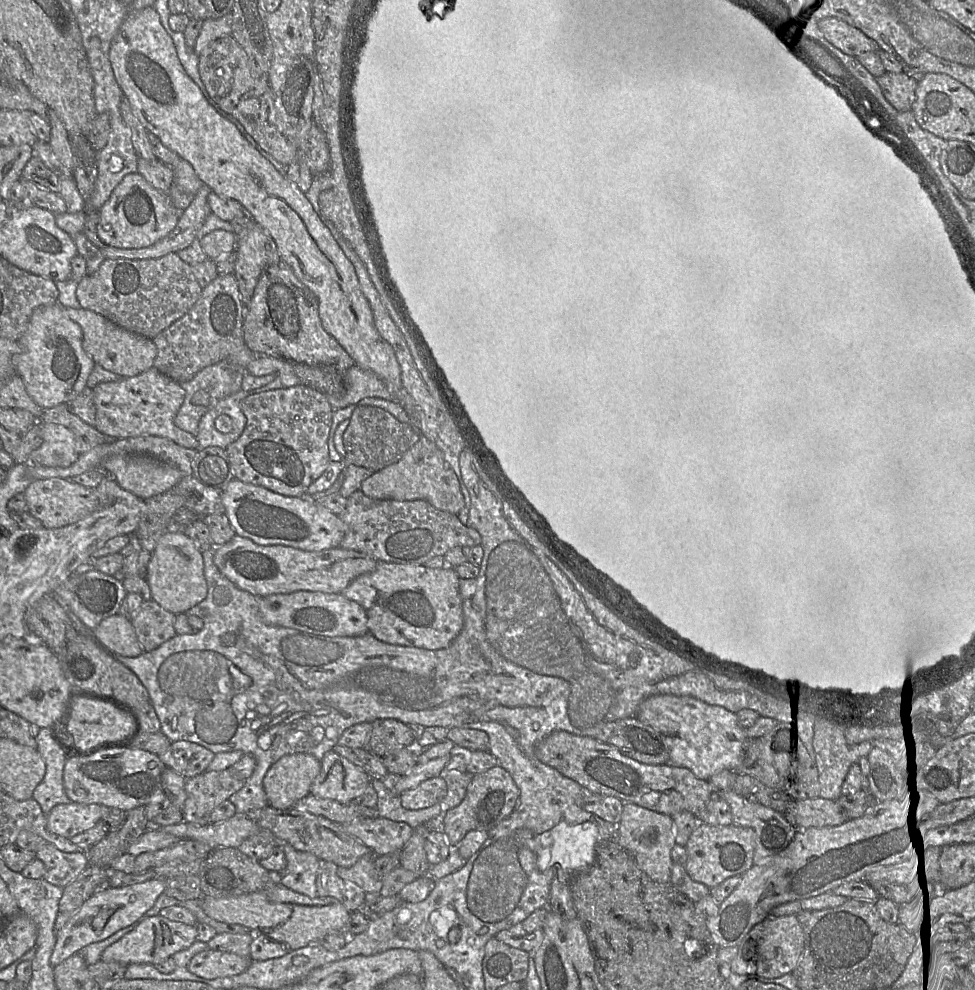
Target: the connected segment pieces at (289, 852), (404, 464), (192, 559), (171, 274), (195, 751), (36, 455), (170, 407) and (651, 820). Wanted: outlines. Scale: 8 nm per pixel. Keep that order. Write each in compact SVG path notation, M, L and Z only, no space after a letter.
M277 838L276 846L282 848L287 859L287 874L281 884L310 898L318 897L316 880L320 860L314 854L296 850L287 842Z
M424 436L399 461L373 472L362 482L360 490L373 499L423 499L435 508L455 515L464 507L464 498L455 472L437 446Z
M180 531L162 533L147 565L145 578L152 599L175 615L186 613L207 596L202 551L191 538Z
M169 253L157 259L105 259L95 273L86 274L78 281L76 297L81 308L100 314L132 333L153 339L182 318L201 293L191 266L177 253Z
M177 741L172 742L167 751L158 756L167 768L189 779L207 771L215 754L199 744Z
M40 424L43 442L27 459L29 467L69 467L79 457L75 436L58 424Z
M154 367L134 377L100 383L93 389L93 393L96 406L94 427L109 440L157 436L168 438L184 448L198 448L196 436L178 428L174 422L184 403L185 390Z
M624 803L617 827L617 842L633 856L638 867L653 881L670 883L671 851L676 845L672 817L648 810L634 803Z

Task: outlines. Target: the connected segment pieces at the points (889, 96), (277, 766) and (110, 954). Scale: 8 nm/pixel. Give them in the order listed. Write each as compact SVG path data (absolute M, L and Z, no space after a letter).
M885 72L879 77L875 77L885 98L899 112L912 111L913 103L916 99L917 81L901 73Z
M307 753L285 755L276 761L263 779L268 805L286 810L310 794L313 780L321 771L321 761Z
M160 914L146 917L129 933L108 946L101 955L104 962L116 961L125 964L144 963L158 965L175 953L190 947L198 936L196 926L169 920Z

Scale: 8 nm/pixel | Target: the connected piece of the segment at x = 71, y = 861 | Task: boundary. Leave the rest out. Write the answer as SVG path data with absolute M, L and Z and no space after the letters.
M49 842L37 850L36 857L45 865L43 878L62 888L72 882L89 865L85 852L63 852Z

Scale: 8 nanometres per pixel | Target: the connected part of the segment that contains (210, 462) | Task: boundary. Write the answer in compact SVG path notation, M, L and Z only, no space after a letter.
M208 447L199 451L192 468L193 476L211 488L223 489L234 479L226 450L219 447Z

